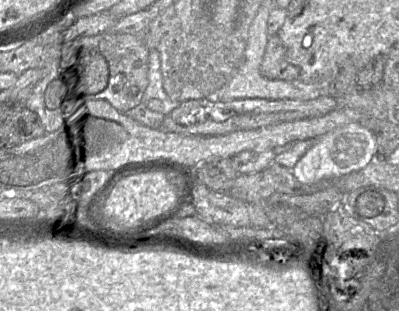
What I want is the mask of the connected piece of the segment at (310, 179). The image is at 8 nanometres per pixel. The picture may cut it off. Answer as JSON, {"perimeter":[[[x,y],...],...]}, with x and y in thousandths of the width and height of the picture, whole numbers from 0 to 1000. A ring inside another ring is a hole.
{"perimeter":[[[900,392],[847,408],[792,447],[789,463],[732,540],[737,569],[757,592],[777,595],[820,572],[842,572],[910,543],[947,495],[935,424]]]}

